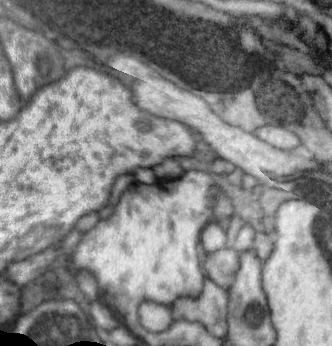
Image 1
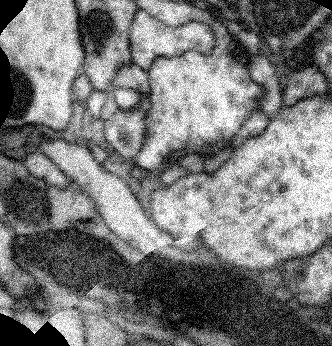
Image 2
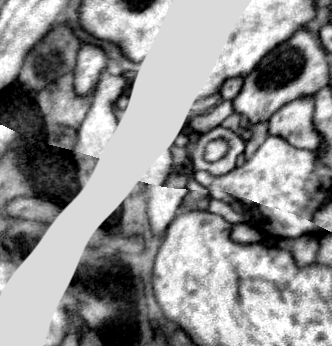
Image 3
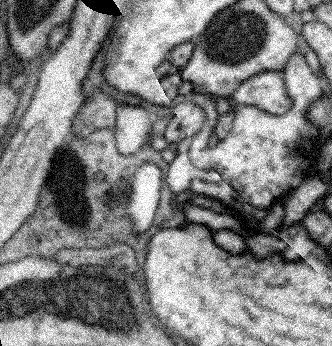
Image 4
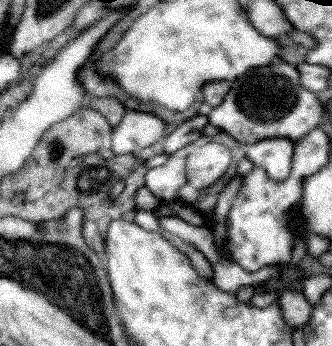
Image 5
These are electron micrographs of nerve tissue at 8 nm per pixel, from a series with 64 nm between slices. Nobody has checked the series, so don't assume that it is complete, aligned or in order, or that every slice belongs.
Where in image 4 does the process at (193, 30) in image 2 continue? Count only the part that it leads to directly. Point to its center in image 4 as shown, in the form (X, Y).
(268, 91)

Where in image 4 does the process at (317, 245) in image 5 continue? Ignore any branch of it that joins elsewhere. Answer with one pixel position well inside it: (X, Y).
(329, 151)

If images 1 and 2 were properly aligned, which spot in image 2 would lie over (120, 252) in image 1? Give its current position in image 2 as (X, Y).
(234, 91)

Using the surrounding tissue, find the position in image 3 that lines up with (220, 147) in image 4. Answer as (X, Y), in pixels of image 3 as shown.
(242, 177)

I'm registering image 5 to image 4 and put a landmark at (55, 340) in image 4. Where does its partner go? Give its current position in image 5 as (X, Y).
(19, 303)

